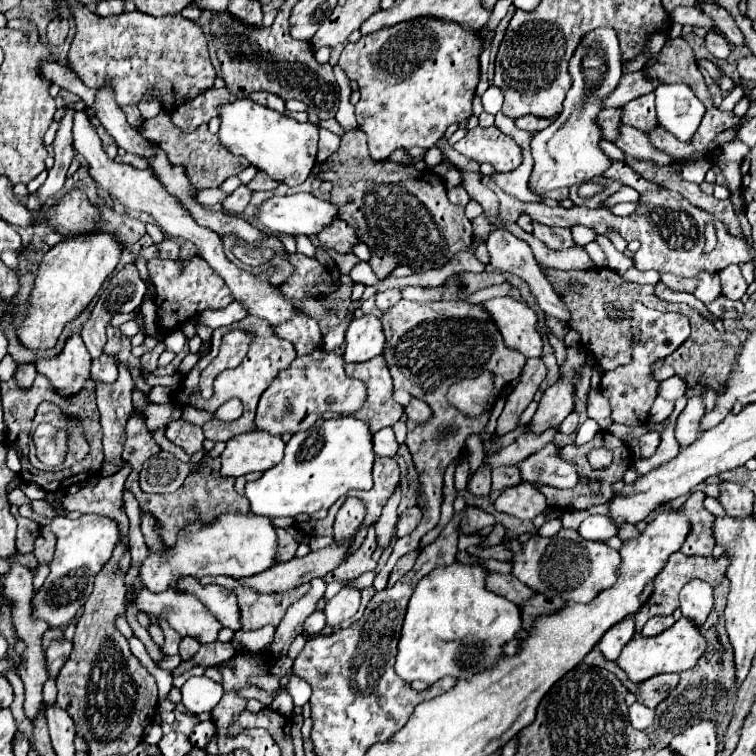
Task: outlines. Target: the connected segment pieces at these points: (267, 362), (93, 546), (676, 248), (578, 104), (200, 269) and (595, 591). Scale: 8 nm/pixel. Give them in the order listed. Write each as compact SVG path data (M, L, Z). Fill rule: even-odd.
M249 314L249 316L245 316L243 320L239 320L232 324L231 326L217 328L215 332L213 332L213 340L211 340L211 352L207 354L207 356L203 356L197 364L195 364L195 368L189 372L189 374L185 374L185 380L181 382L181 386L177 388L177 392L175 392L175 400L177 402L181 402L181 404L191 404L191 406L195 406L195 408L201 408L201 410L207 410L207 412L215 412L221 404L225 404L227 400L231 400L231 398L239 398L241 402L243 402L243 416L241 418L237 418L237 420L233 420L233 422L221 422L221 420L217 420L217 418L213 418L211 422L207 422L205 426L203 426L203 432L205 432L205 438L209 438L209 440L223 440L223 442L227 442L229 438L233 438L233 436L237 436L237 434L243 434L243 432L249 432L249 430L253 430L253 418L255 418L255 408L257 408L257 402L259 402L259 398L261 398L261 394L265 392L265 388L275 380L275 376L277 376L277 372L281 372L281 370L285 370L285 368L289 368L289 364L295 360L295 348L293 348L293 344L289 344L287 340L281 340L275 332L273 332L273 326L269 326L269 322L265 322L265 320L261 320L259 316L253 316L253 314ZM232 329L243 329L247 330L247 332L255 332L255 342L251 344L251 348L249 348L249 352L247 352L247 356L245 356L245 360L237 366L237 368L233 368L233 370L225 370L225 372L221 372L219 376L217 376L217 380L215 380L215 394L213 394L213 398L211 400L203 400L201 398L201 394L199 394L199 390L197 390L197 380L199 380L199 374L205 370L205 366L217 356L217 352L219 352L219 347L221 345L221 336L227 332L227 330Z
M23 504L19 507L21 516L37 520L45 530L51 530L57 536L57 550L55 558L51 562L51 572L45 578L45 584L39 592L35 592L31 600L33 618L49 622L51 628L67 626L77 612L81 612L85 600L89 600L89 594L93 592L93 582L97 572L103 568L103 564L111 558L111 552L119 540L117 534L117 522L107 516L99 514L83 514L79 520L69 518L37 518L34 516L30 504Z
M493 186L497 198L499 198L499 218L505 224L513 224L517 220L517 216L521 212L527 212L531 216L531 220L537 220L541 224L547 226L565 226L569 228L571 224L583 224L589 227L597 234L605 234L607 230L615 230L619 232L625 240L639 240L641 248L635 254L635 266L639 270L657 270L657 272L669 272L669 274L677 274L681 278L693 278L697 276L697 272L719 272L723 268L727 268L729 264L741 264L741 262L749 262L751 256L747 252L745 240L735 238L727 232L727 228L723 226L723 222L713 220L705 210L691 206L679 192L673 190L659 190L659 192L647 192L641 194L639 202L641 208L631 214L631 216L619 217L606 208L589 209L589 208L551 208L547 204L525 204L519 202L517 198L505 194L503 190L499 190L497 186ZM712 222L715 226L717 244L714 250L705 254L703 246L705 246L705 224Z
M597 28L589 32L569 60L569 74L573 86L567 92L561 114L551 126L537 132L531 140L535 166L529 178L529 188L539 194L583 184L595 176L601 176L613 164L599 146L603 134L597 124L597 116L603 112L603 100L617 88L621 78L621 52L615 32L611 28Z
M189 256L181 260L153 258L149 260L149 278L157 288L157 294L155 294L157 324L155 326L163 330L163 334L181 330L185 322L199 316L207 308L225 308L235 300L227 284L221 280L221 276L217 276L217 272L213 272L213 268L209 268L209 264L205 264L201 256Z
M563 528L553 538L535 536L523 544L521 552L513 556L513 576L539 594L561 596L563 600L589 602L605 588L617 582L621 556L605 542L581 540L581 534L573 528Z

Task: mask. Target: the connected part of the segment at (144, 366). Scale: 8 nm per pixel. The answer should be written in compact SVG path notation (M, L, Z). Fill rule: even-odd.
M159 342L153 350L149 350L149 352L145 352L145 354L141 356L141 366L139 366L141 376L151 374L151 372L157 368L157 358L159 358L159 354L161 354L163 350L165 350L165 348L163 348L163 344Z

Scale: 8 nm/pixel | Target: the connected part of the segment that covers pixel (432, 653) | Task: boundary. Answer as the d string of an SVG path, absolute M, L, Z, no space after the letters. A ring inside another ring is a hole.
M453 562L421 578L407 608L395 672L405 682L423 680L435 684L445 674L469 678L493 668L505 656L503 646L515 640L521 628L521 610L517 604L485 588L489 570L479 562Z

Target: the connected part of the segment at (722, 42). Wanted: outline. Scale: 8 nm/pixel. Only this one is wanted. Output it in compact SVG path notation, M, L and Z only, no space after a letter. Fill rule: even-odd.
M709 32L705 36L705 44L707 50L715 56L715 58L727 58L731 54L731 44L725 40L725 36L721 36L719 32Z

